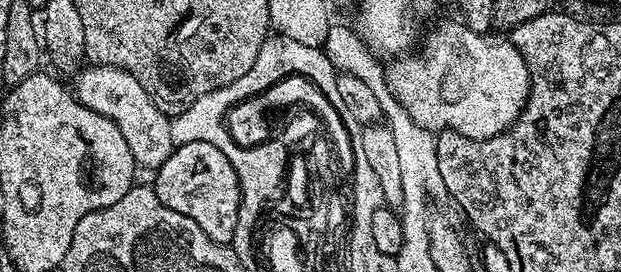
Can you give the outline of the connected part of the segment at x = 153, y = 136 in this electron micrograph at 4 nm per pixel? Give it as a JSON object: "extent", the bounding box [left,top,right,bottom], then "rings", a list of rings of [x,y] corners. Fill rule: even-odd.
{"extent":[74,64,176,170],"rings":[[[90,64],[78,73],[76,86],[74,85],[76,98],[84,107],[106,116],[118,126],[136,164],[149,170],[155,170],[164,164],[176,147],[171,134],[171,119],[157,108],[144,85],[132,73],[114,65]]]}

